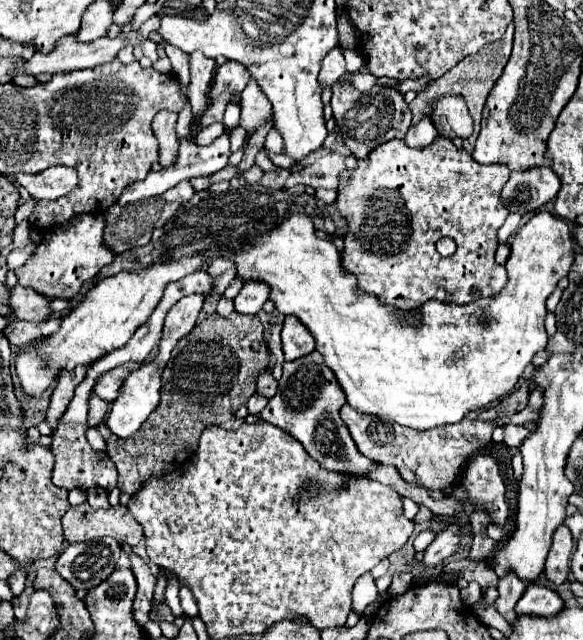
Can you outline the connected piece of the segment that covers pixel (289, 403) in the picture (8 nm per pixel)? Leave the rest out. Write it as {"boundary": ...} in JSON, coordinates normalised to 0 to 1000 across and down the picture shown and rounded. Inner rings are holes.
{"boundary":[[[539,547],[521,559],[487,566],[487,584],[480,600],[484,603],[477,603],[473,619],[463,622],[460,634],[446,647],[422,650],[425,663],[436,663],[446,656],[491,672],[511,691],[518,691],[528,709],[542,716],[559,734],[624,744],[628,734],[638,734],[648,728],[631,716],[621,716],[621,709],[614,709],[607,688],[583,653],[583,638],[593,631],[593,616],[587,613],[587,603],[580,603],[573,581],[563,578],[563,572],[556,569],[556,559],[549,550]]]}

